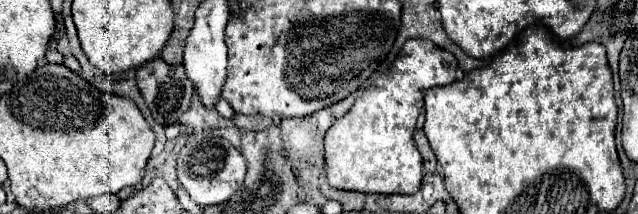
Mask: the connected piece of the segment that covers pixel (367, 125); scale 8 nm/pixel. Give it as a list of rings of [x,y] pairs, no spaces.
[[[418,38],[418,40],[406,40],[406,44],[402,46],[400,54],[398,54],[396,60],[392,62],[390,70],[384,74],[384,82],[378,84],[378,86],[374,86],[374,88],[364,90],[364,92],[356,98],[356,102],[354,102],[354,106],[350,108],[350,112],[344,114],[344,118],[338,118],[338,120],[328,128],[328,132],[326,132],[326,176],[328,176],[330,186],[332,186],[332,188],[338,188],[338,190],[376,192],[376,194],[414,194],[414,192],[418,192],[420,186],[422,186],[422,156],[420,156],[420,152],[418,152],[418,148],[416,148],[416,144],[414,144],[414,138],[412,138],[414,128],[416,128],[416,118],[418,118],[418,114],[424,110],[424,92],[426,92],[428,88],[432,88],[432,86],[452,84],[452,82],[454,82],[456,68],[458,68],[456,58],[454,58],[448,50],[438,48],[438,46],[432,44],[430,40],[420,40],[420,38]]]

